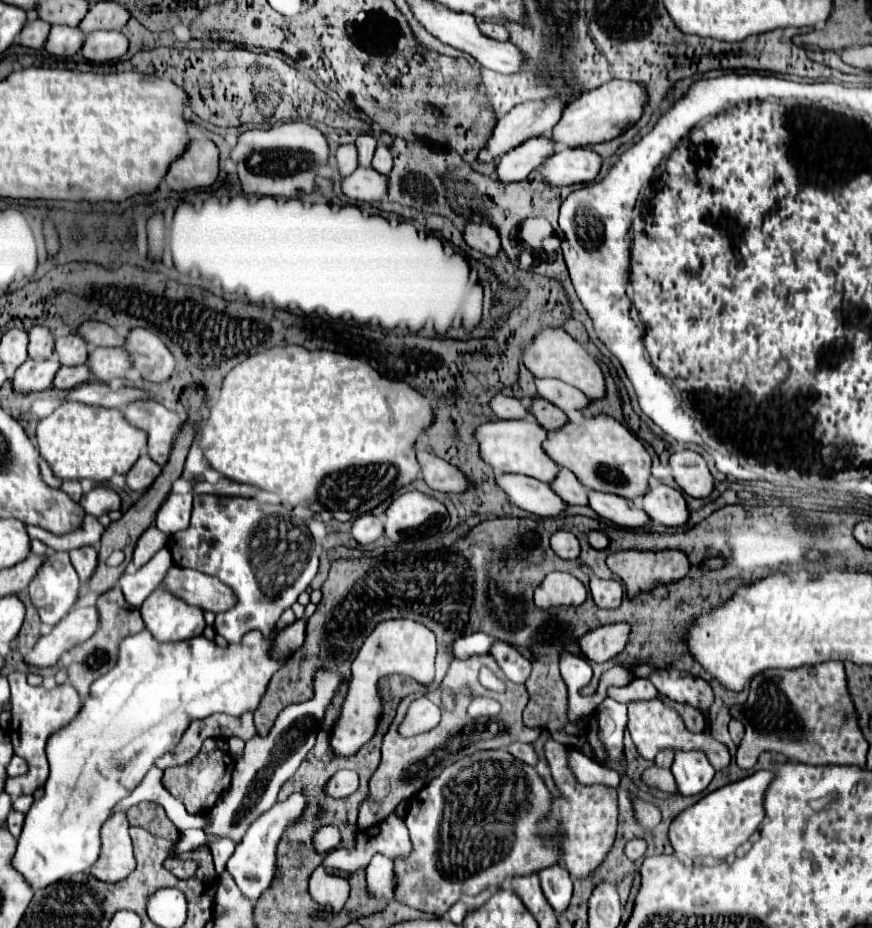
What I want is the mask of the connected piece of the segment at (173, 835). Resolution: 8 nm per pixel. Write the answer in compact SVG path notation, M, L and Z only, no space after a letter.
M144 801L144 803L130 807L128 809L128 823L144 827L146 831L150 831L152 835L162 837L162 839L172 839L172 841L180 839L178 829L174 827L172 821L168 821L164 809L156 803Z

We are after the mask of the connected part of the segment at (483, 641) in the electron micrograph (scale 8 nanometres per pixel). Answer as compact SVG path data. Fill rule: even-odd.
M472 633L468 637L462 637L454 643L454 655L456 657L462 657L466 659L468 655L474 655L474 653L488 653L490 647L496 643L498 639L486 635L486 633Z

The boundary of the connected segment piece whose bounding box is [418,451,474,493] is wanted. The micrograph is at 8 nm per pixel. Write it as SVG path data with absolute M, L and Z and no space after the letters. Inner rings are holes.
M418 451L418 461L422 467L422 477L430 489L446 493L466 493L474 485L462 475L462 469L436 457L434 453Z

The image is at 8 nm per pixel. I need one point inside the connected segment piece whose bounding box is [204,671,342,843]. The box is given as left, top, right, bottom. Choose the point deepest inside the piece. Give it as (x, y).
(267, 762)

